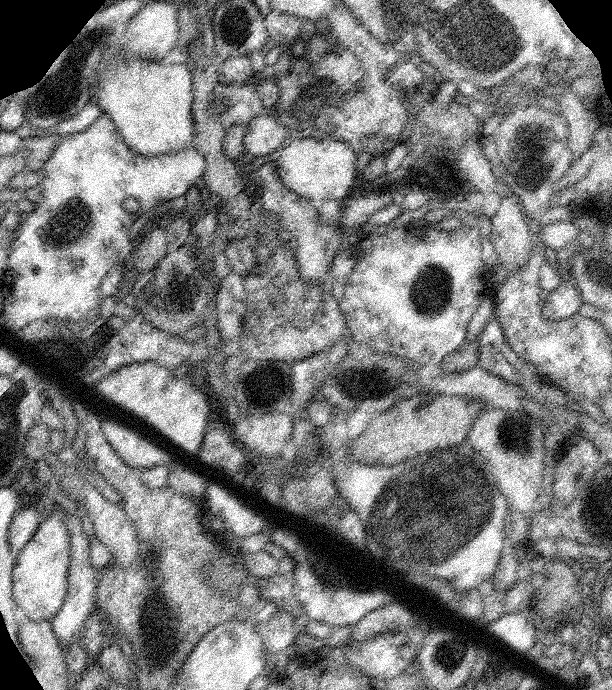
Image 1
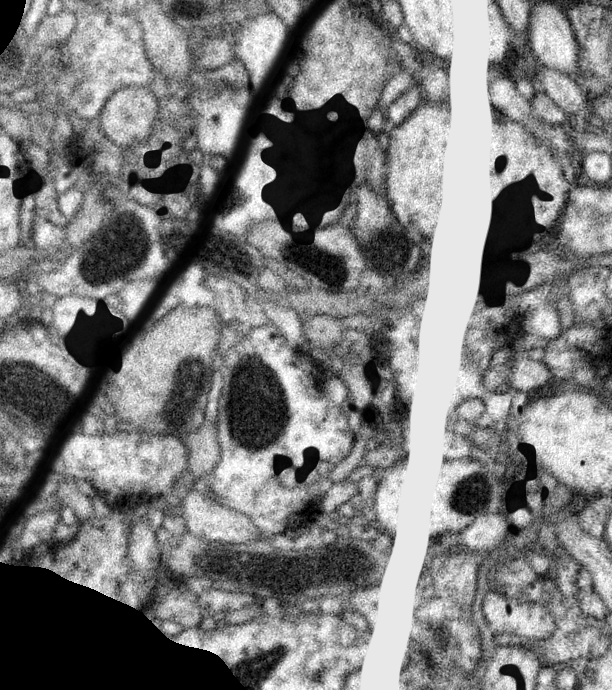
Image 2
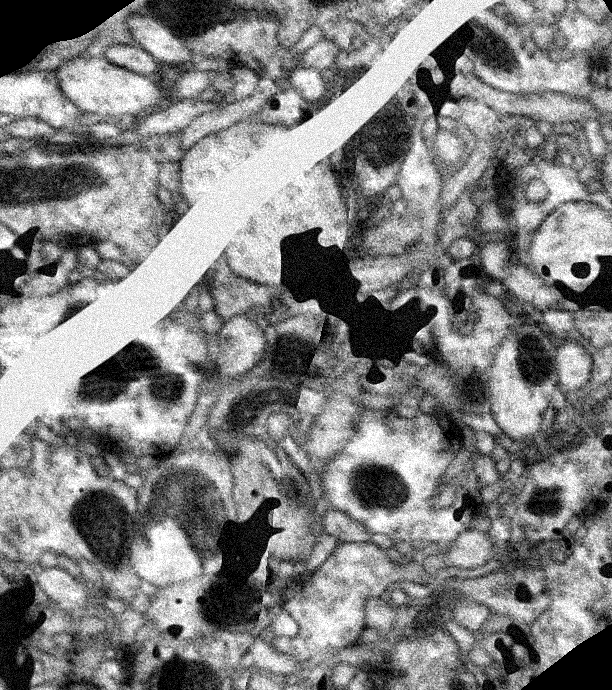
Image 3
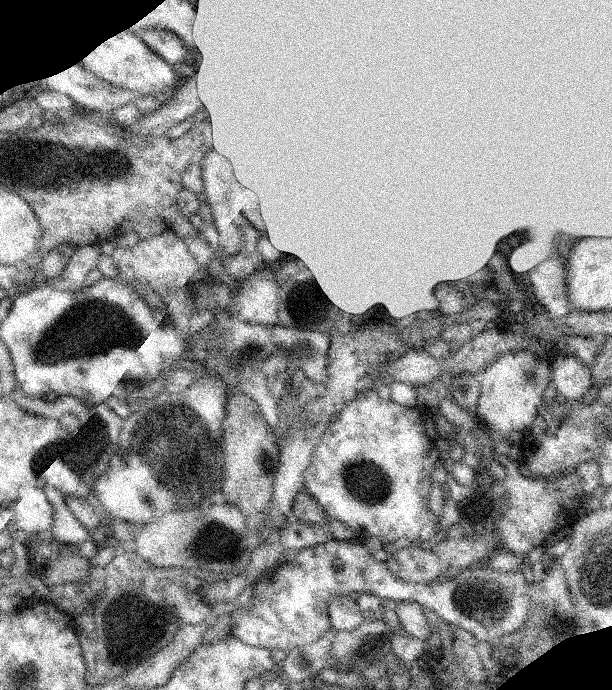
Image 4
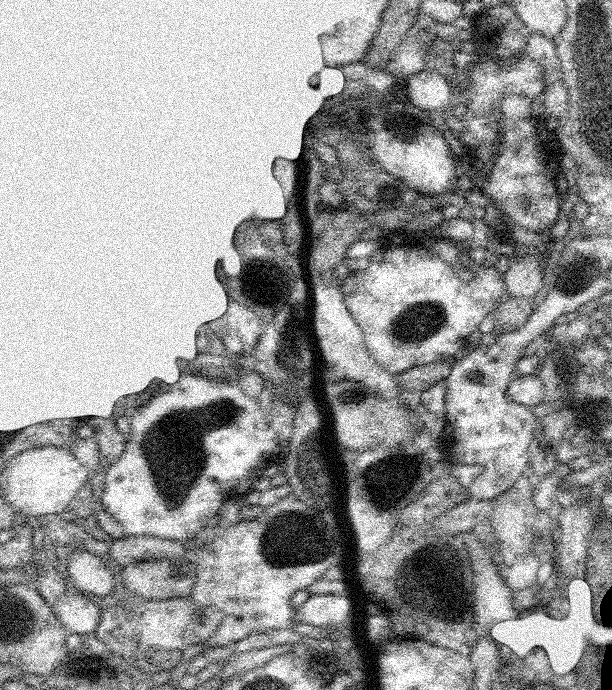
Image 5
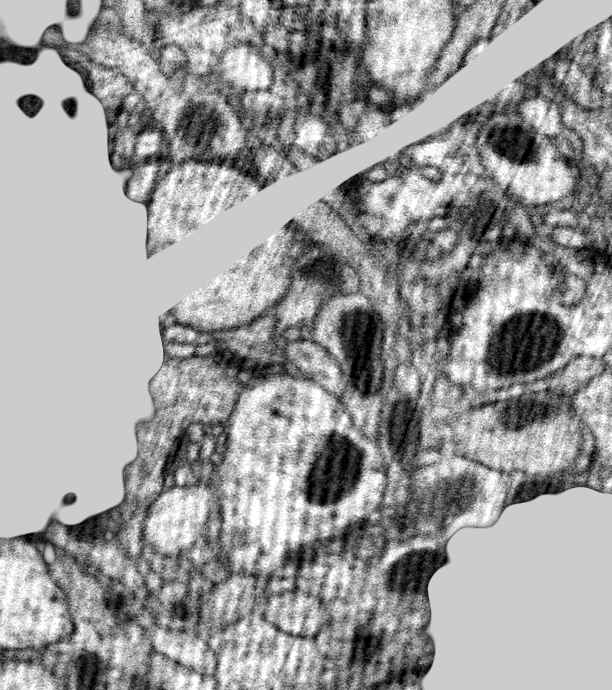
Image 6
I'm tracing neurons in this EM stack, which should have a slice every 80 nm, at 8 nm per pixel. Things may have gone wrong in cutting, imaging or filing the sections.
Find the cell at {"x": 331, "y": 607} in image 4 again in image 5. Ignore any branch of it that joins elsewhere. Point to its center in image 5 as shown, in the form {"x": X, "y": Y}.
{"x": 527, "y": 391}

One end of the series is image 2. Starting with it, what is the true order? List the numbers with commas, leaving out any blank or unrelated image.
2, 6, 3, 5, 4, 1

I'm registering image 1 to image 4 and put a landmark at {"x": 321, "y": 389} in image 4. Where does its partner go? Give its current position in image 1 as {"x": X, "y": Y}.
{"x": 346, "y": 360}

